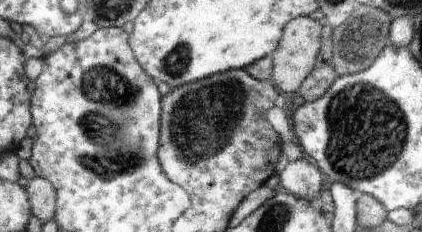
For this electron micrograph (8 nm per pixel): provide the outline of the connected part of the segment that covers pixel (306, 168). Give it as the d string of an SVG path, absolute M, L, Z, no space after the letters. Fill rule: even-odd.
M305 156L288 160L282 165L279 189L311 202L320 196L321 188L323 188L321 170L316 164L307 161Z

